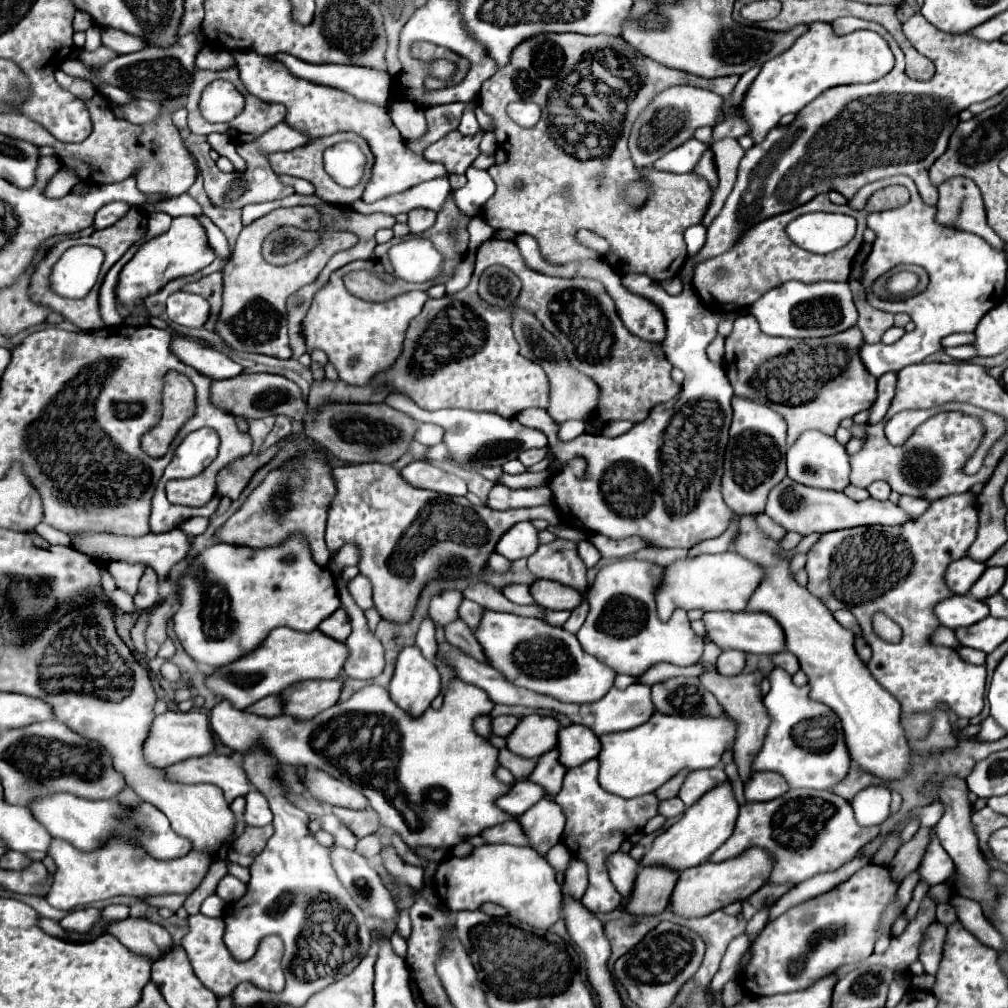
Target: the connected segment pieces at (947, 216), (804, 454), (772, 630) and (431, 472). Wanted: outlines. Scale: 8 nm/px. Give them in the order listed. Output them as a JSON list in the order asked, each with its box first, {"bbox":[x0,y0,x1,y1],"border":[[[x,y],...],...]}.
[{"bbox":[938,176,1004,250],"border":[[[956,176],[942,182],[938,200],[938,222],[952,226],[956,230],[968,230],[984,238],[992,248],[1004,250],[1004,240],[988,226],[984,214],[984,202],[980,190],[970,182],[970,178]]]},{"bbox":[786,430,850,490],"border":[[[808,430],[788,448],[786,464],[788,464],[788,476],[804,486],[814,486],[824,490],[844,490],[850,484],[848,482],[850,464],[844,446],[834,436],[826,436],[818,430]]]},{"bbox":[702,610,786,654],"border":[[[742,610],[742,612],[706,612],[702,616],[708,636],[712,642],[716,642],[724,650],[742,650],[742,652],[752,652],[752,654],[778,654],[786,652],[786,636],[782,626],[766,612],[752,612],[752,610]]]},{"bbox":[400,460,466,496],"border":[[[414,460],[406,468],[400,470],[400,476],[410,484],[424,490],[432,490],[448,496],[466,496],[466,482],[458,476],[446,474],[444,470],[430,466],[428,462]]]}]

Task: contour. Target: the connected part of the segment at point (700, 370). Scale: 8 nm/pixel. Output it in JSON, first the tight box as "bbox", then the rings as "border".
{"bbox":[516,274,734,548],"border":[[[626,274],[622,276],[622,286],[630,290],[636,296],[642,296],[656,304],[666,320],[666,338],[662,344],[664,356],[668,362],[684,372],[684,384],[678,394],[678,398],[658,404],[650,410],[650,416],[644,422],[638,422],[622,436],[606,438],[602,434],[580,434],[572,442],[560,442],[556,438],[558,424],[546,414],[542,408],[530,408],[522,410],[516,420],[528,428],[542,430],[548,434],[550,448],[556,458],[562,458],[568,462],[574,456],[584,456],[588,462],[586,478],[574,478],[572,470],[564,466],[554,474],[550,480],[550,490],[554,494],[554,502],[560,510],[560,516],[566,523],[569,516],[574,516],[582,522],[584,528],[588,528],[594,534],[604,534],[608,538],[628,538],[628,536],[642,536],[652,546],[660,548],[692,548],[694,544],[720,536],[730,520],[734,518],[734,512],[724,504],[720,494],[720,478],[722,478],[722,460],[724,460],[724,448],[728,442],[728,424],[732,420],[732,406],[730,400],[734,396],[732,386],[718,362],[712,362],[706,356],[706,346],[712,342],[720,316],[706,310],[700,304],[698,294],[694,294],[694,288],[684,282],[684,292],[678,296],[666,294],[666,290],[656,284],[654,280],[646,278],[644,274]]]}

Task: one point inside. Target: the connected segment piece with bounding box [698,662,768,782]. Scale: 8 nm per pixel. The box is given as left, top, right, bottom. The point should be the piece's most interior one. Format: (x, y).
(740, 696)

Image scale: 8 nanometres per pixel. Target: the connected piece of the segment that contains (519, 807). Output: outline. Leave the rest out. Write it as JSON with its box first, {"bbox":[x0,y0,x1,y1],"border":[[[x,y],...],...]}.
{"bbox":[496,780,542,816],"border":[[[526,780],[526,782],[514,782],[506,794],[496,798],[496,806],[510,816],[520,816],[538,800],[542,800],[542,788]]]}

